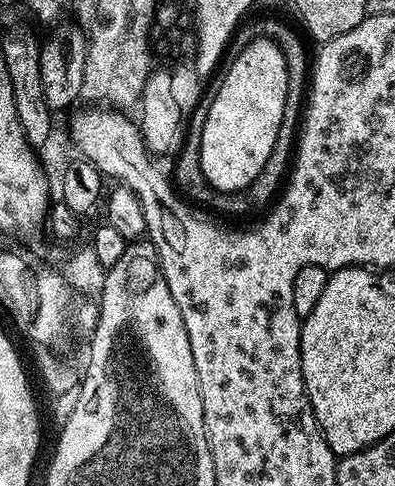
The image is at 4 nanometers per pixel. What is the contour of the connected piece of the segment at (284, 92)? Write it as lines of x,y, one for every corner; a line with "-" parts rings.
255,37
248,43
238,58
228,65
222,85
211,96
208,117
204,121
203,137
200,143
200,167
204,179
220,193
238,193
245,190
264,170
269,156
277,145
281,120
285,118
285,103
289,95
288,67
284,55
276,42
268,37

